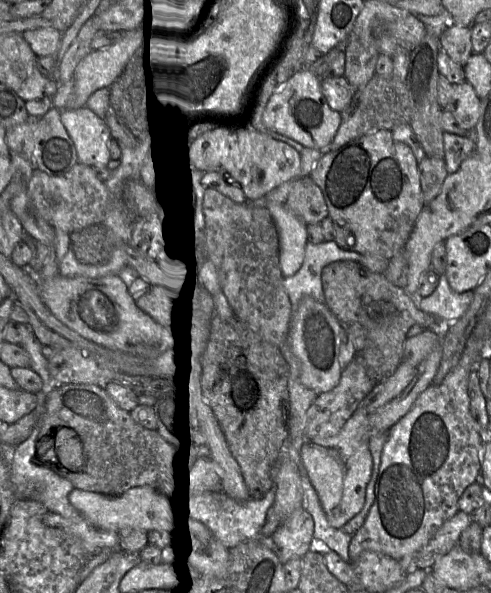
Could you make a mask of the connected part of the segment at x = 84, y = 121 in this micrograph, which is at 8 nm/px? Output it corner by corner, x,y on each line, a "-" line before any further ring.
86,106
60,110
60,118
75,145
78,162
88,166
107,166
111,160
108,149
111,134
105,121

